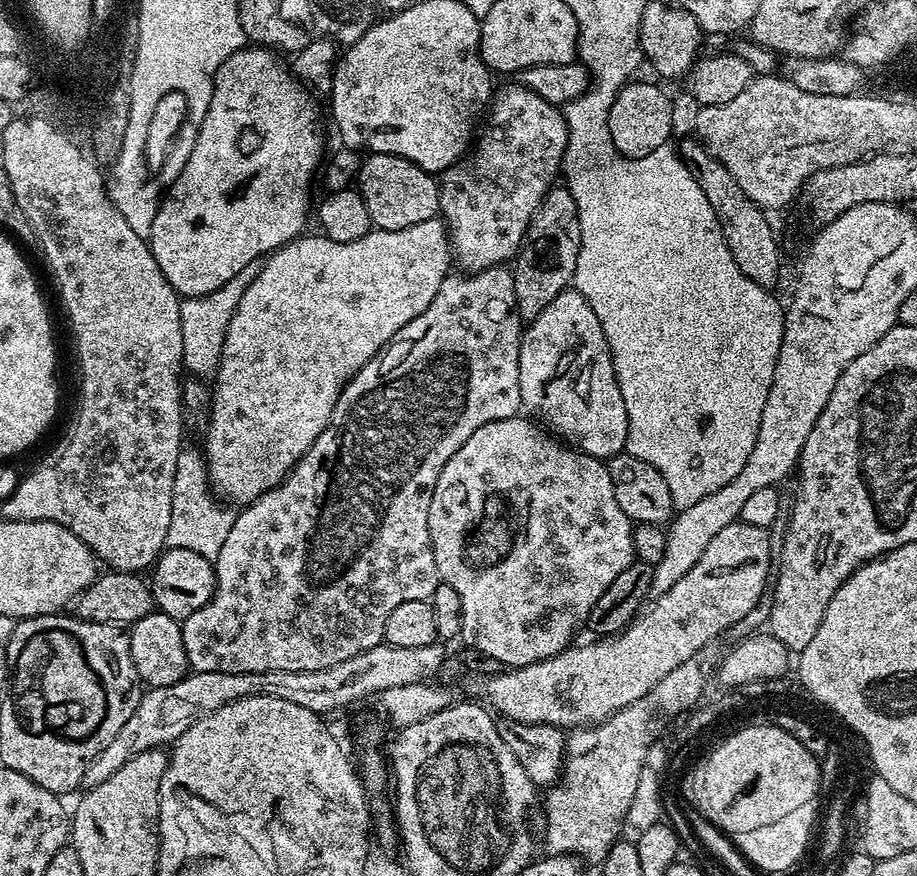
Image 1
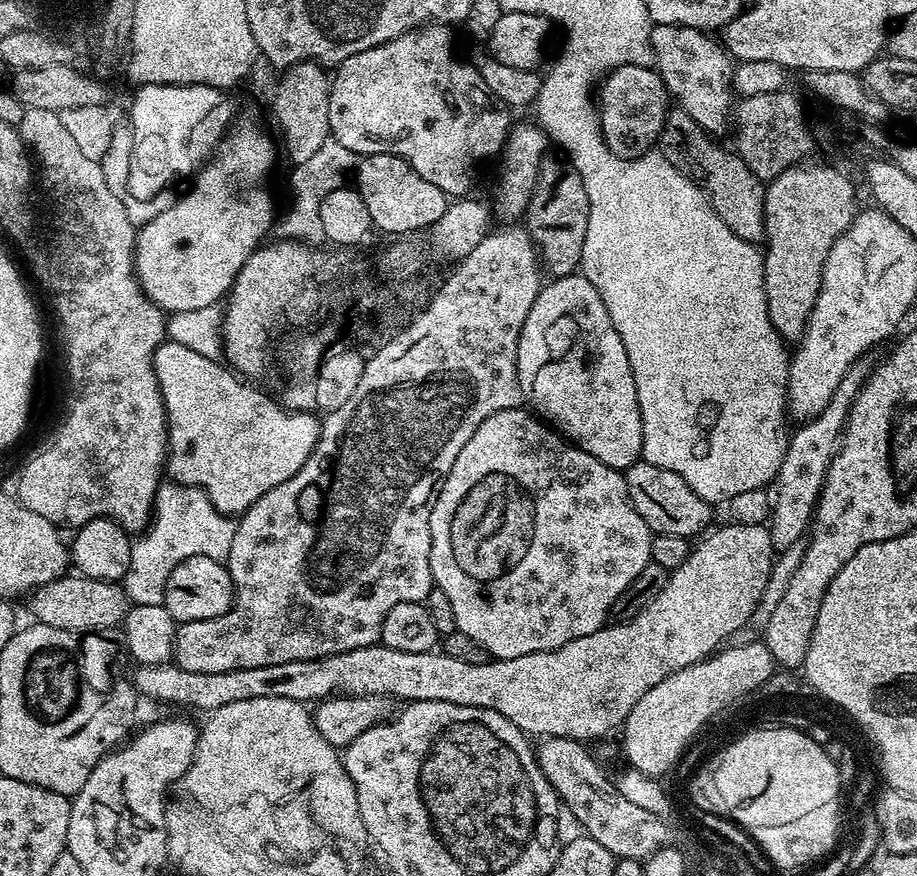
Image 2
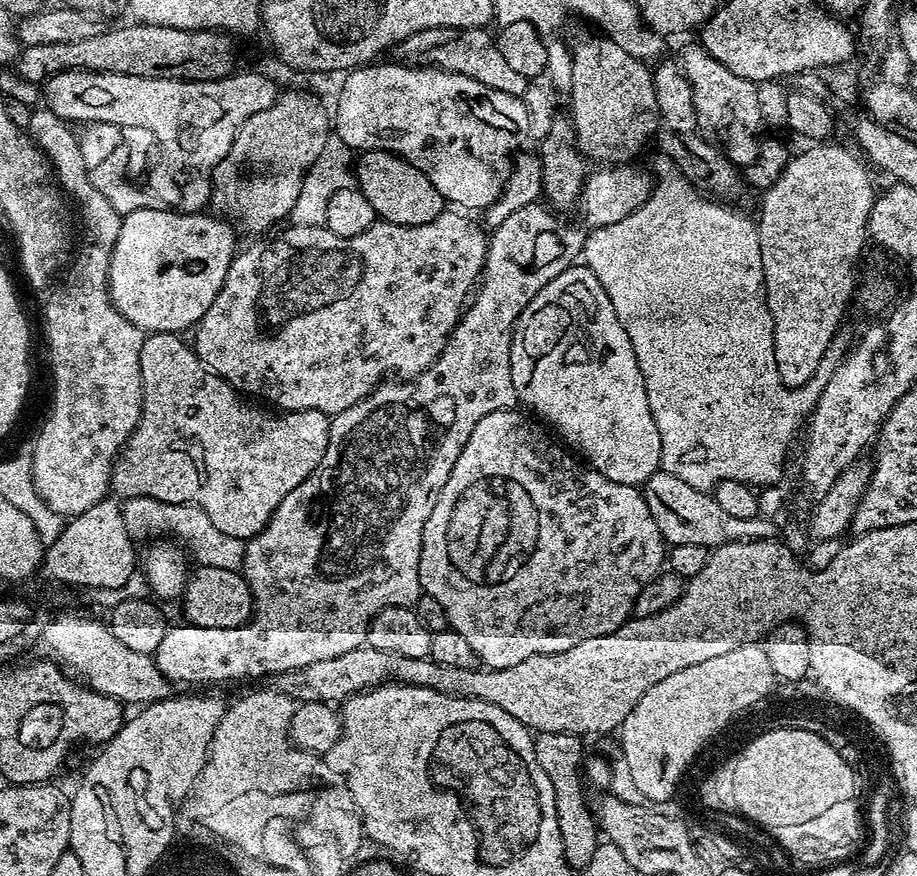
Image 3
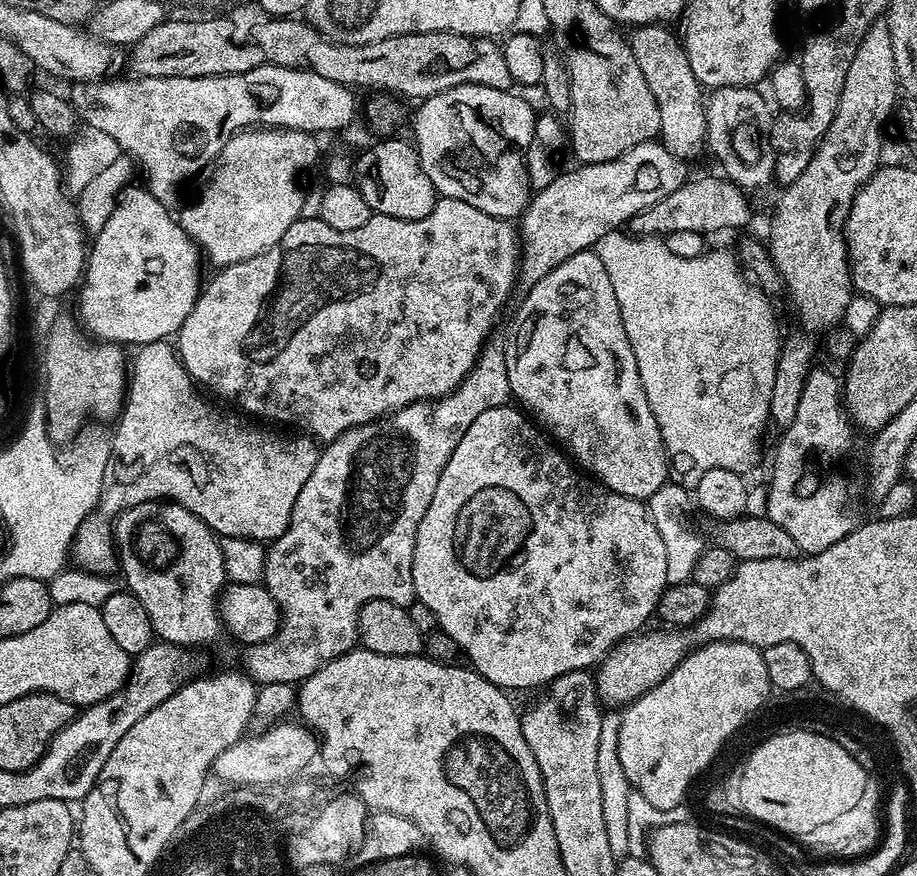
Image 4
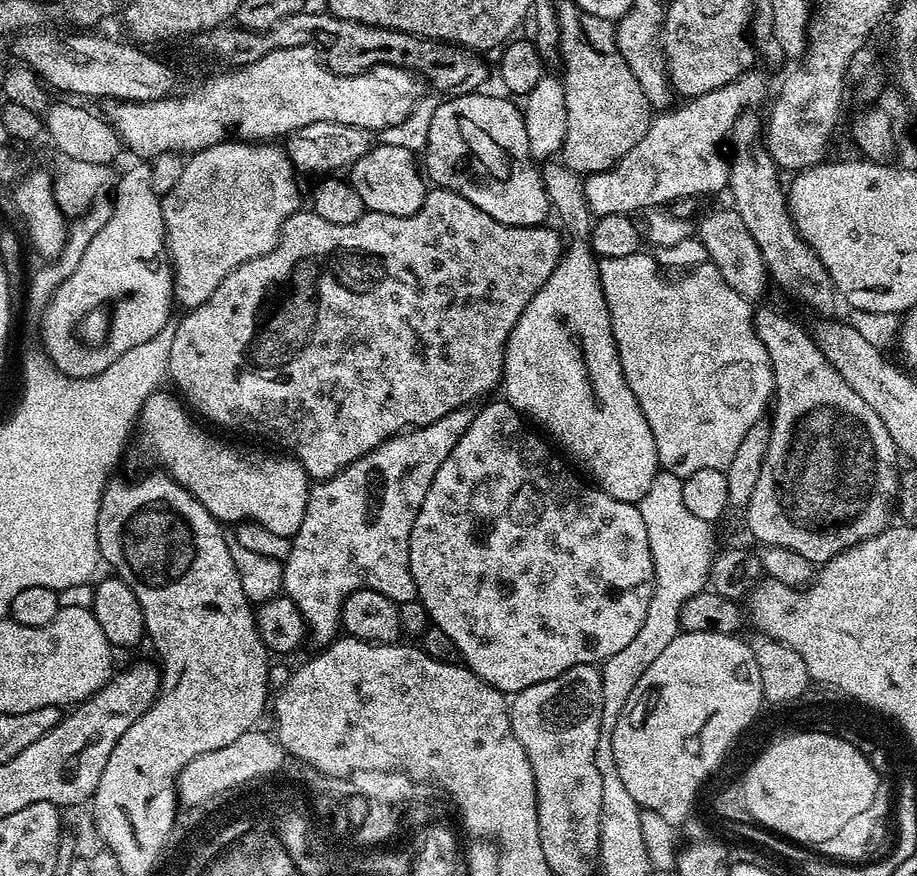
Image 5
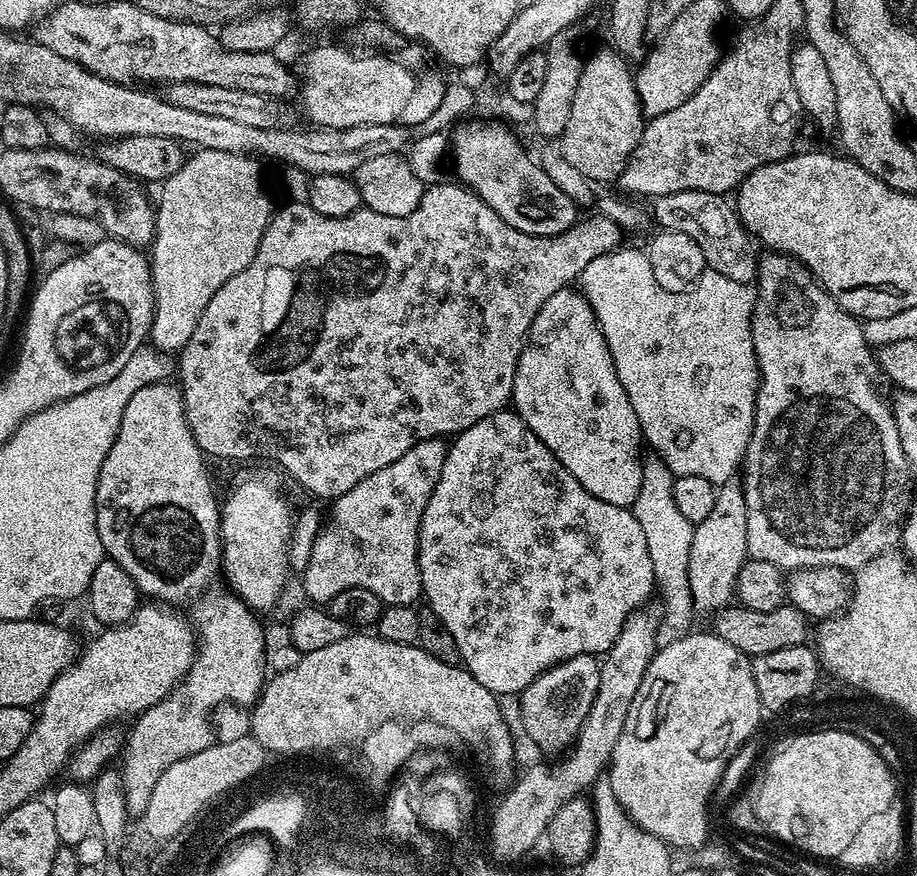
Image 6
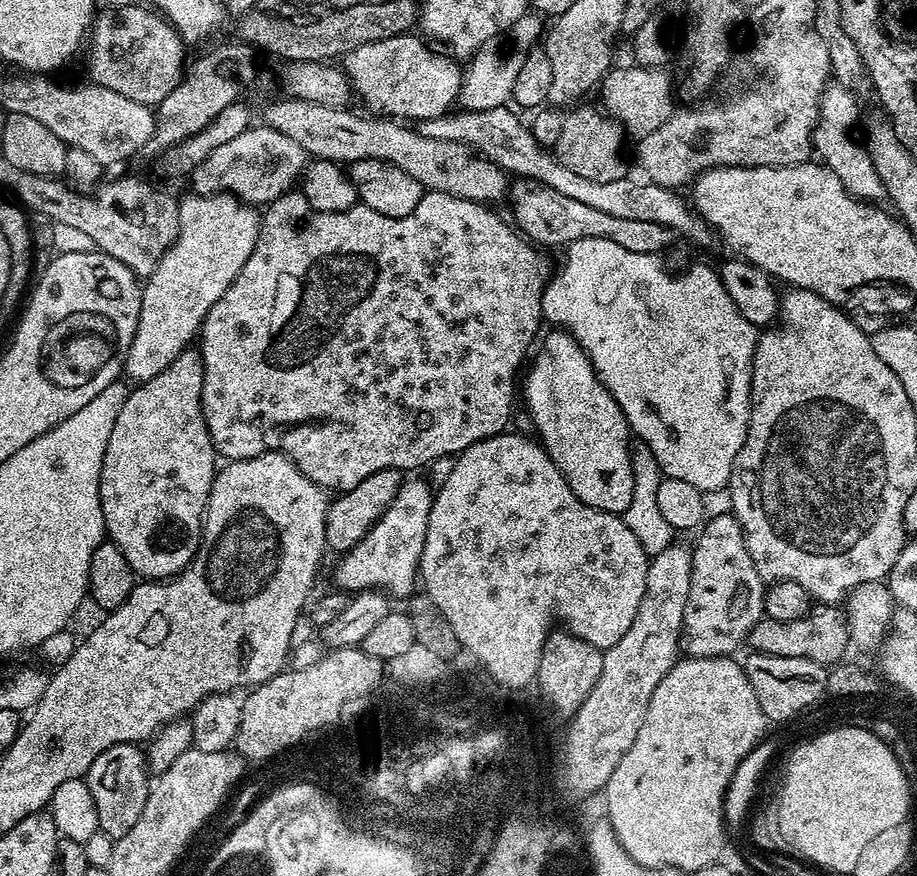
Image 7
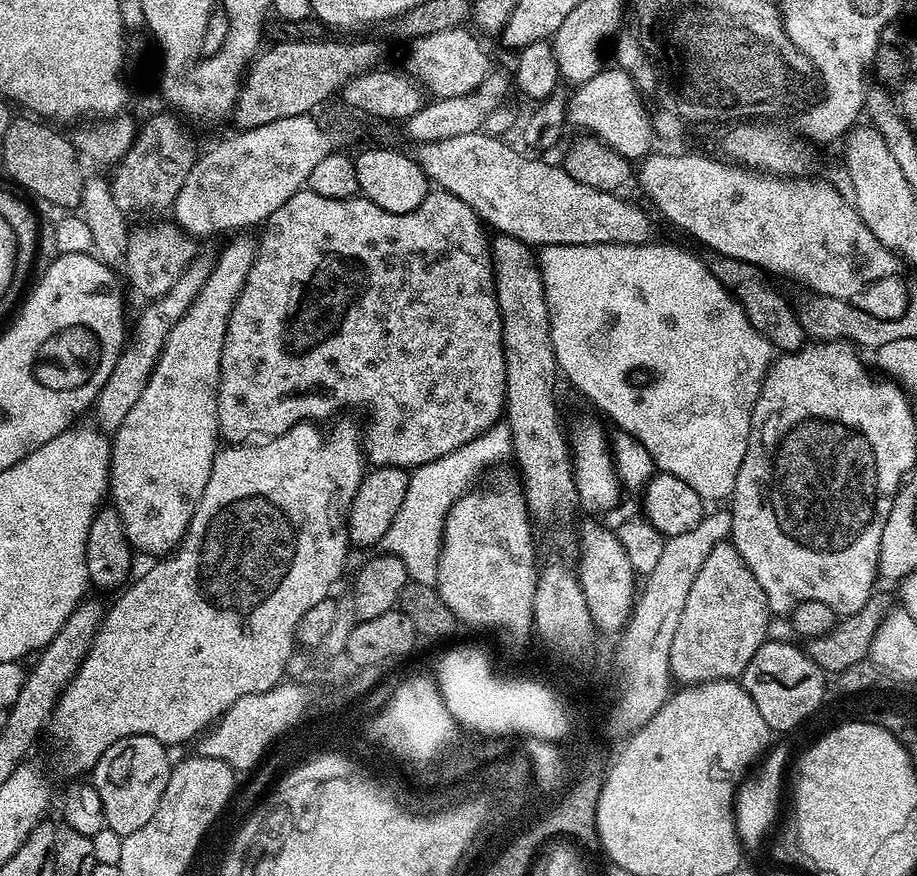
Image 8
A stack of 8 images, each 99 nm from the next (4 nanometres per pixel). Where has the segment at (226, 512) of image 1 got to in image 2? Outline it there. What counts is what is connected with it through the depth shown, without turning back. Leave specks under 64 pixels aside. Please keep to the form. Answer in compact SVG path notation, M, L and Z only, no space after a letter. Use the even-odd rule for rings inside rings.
M173 480L162 484L156 492L153 516L146 531L129 547L127 573L122 581L129 601L146 606L163 604L165 584L173 567L190 557L225 561L234 540L235 529L235 521L221 515L201 488L186 487Z

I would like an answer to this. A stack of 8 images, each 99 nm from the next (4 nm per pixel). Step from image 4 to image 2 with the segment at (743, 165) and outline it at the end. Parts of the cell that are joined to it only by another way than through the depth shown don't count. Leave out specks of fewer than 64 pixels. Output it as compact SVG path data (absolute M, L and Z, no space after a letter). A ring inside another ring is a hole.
M658 24L652 30L654 65L660 73L669 97L681 112L690 114L698 126L709 134L729 127L734 116L734 89L730 83L734 64L723 43L711 40L707 31L681 24Z

